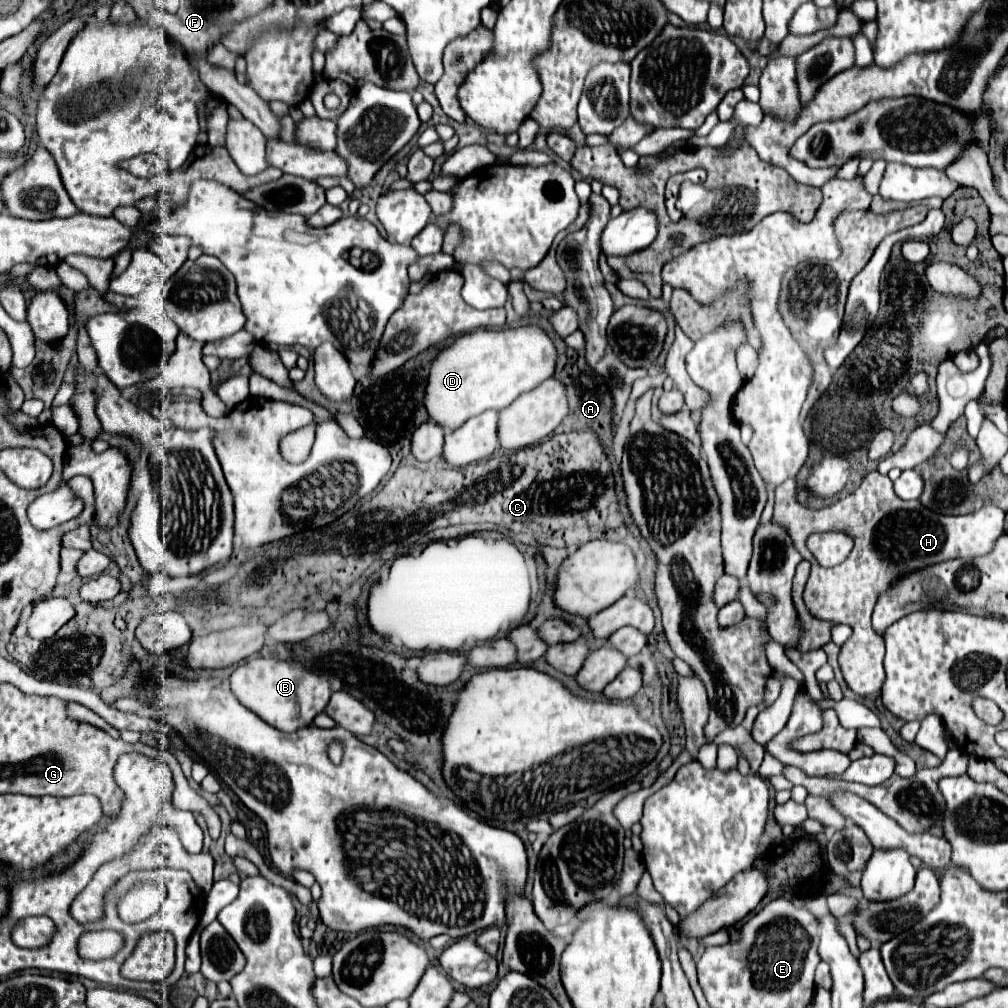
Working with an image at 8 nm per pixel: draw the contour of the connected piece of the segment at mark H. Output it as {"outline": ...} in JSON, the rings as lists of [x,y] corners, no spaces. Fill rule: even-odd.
{"outline":[[[870,472],[856,492],[822,510],[800,506],[796,502],[794,480],[786,480],[776,488],[772,522],[788,528],[794,548],[812,564],[812,574],[804,590],[804,604],[810,614],[818,620],[826,620],[830,624],[848,624],[852,628],[852,636],[838,654],[838,664],[848,688],[858,696],[880,692],[886,678],[882,668],[884,638],[872,628],[870,622],[880,594],[888,592],[904,576],[926,566],[954,558],[986,556],[992,552],[996,540],[1004,534],[1004,512],[998,506],[988,504],[974,514],[964,516],[934,514],[920,502],[898,498],[891,479],[880,472]],[[828,530],[844,532],[854,540],[850,556],[834,568],[822,568],[816,558],[808,556],[806,548],[806,538],[812,532]]]}

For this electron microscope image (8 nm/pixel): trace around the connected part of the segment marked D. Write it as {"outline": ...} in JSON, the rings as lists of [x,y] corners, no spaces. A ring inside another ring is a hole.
{"outline":[[[520,326],[516,330],[474,330],[442,350],[432,362],[424,408],[446,432],[460,428],[468,418],[486,410],[504,410],[520,394],[530,392],[536,384],[554,374],[556,348],[544,330],[538,326]]]}

